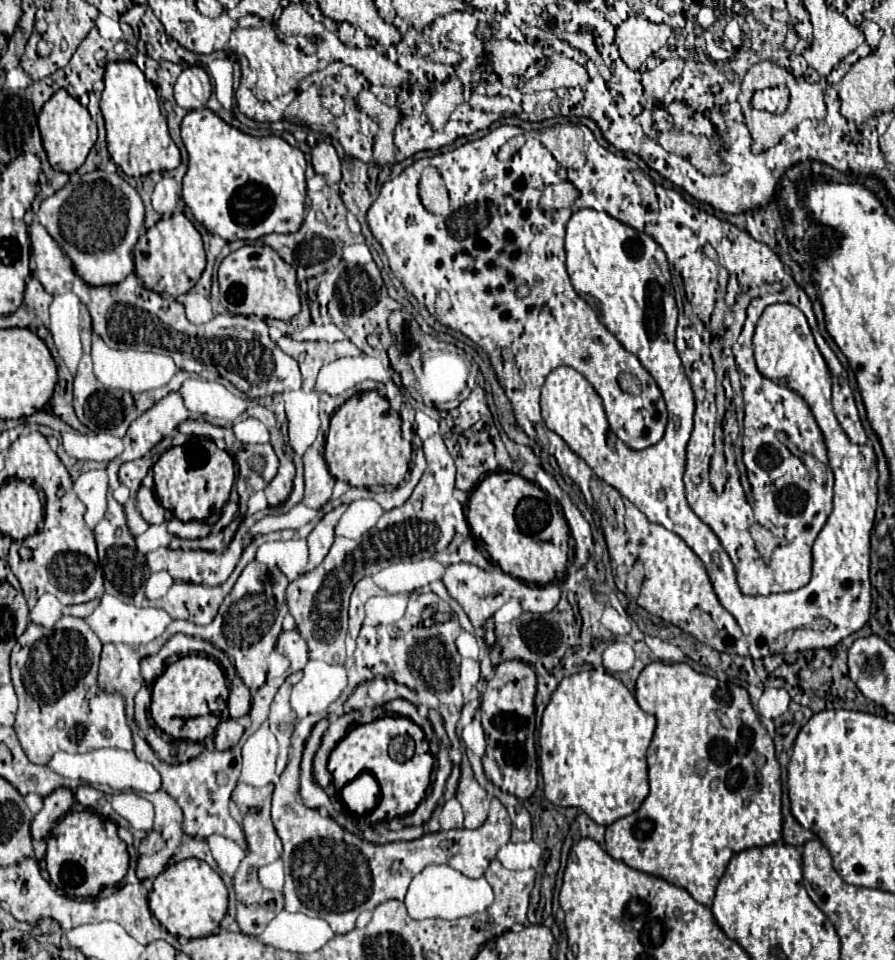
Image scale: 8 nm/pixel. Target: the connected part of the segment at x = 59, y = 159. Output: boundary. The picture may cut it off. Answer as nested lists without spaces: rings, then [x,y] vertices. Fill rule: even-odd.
[[[59,89],[41,109],[39,113],[39,131],[43,139],[43,147],[47,159],[55,171],[75,173],[87,159],[89,149],[97,139],[97,125],[91,119],[87,107],[83,107],[77,99],[73,99],[65,89]]]

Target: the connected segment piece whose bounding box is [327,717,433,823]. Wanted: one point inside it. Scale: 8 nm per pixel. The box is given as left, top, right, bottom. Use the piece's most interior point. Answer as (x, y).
(364, 749)

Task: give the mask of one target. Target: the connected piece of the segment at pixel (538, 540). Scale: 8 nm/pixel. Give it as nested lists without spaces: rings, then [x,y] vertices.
[[[511,471],[489,473],[469,495],[467,521],[473,537],[505,573],[537,585],[561,583],[567,569],[569,525],[557,503],[533,481]]]

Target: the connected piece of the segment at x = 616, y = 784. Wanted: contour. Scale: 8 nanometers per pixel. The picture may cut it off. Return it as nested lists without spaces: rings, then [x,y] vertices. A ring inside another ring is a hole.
[[[591,669],[565,677],[553,691],[539,729],[539,769],[545,781],[545,797],[559,807],[583,809],[599,825],[611,825],[613,821],[631,815],[649,793],[645,755],[653,731],[655,717],[645,713],[635,695],[611,673]]]

